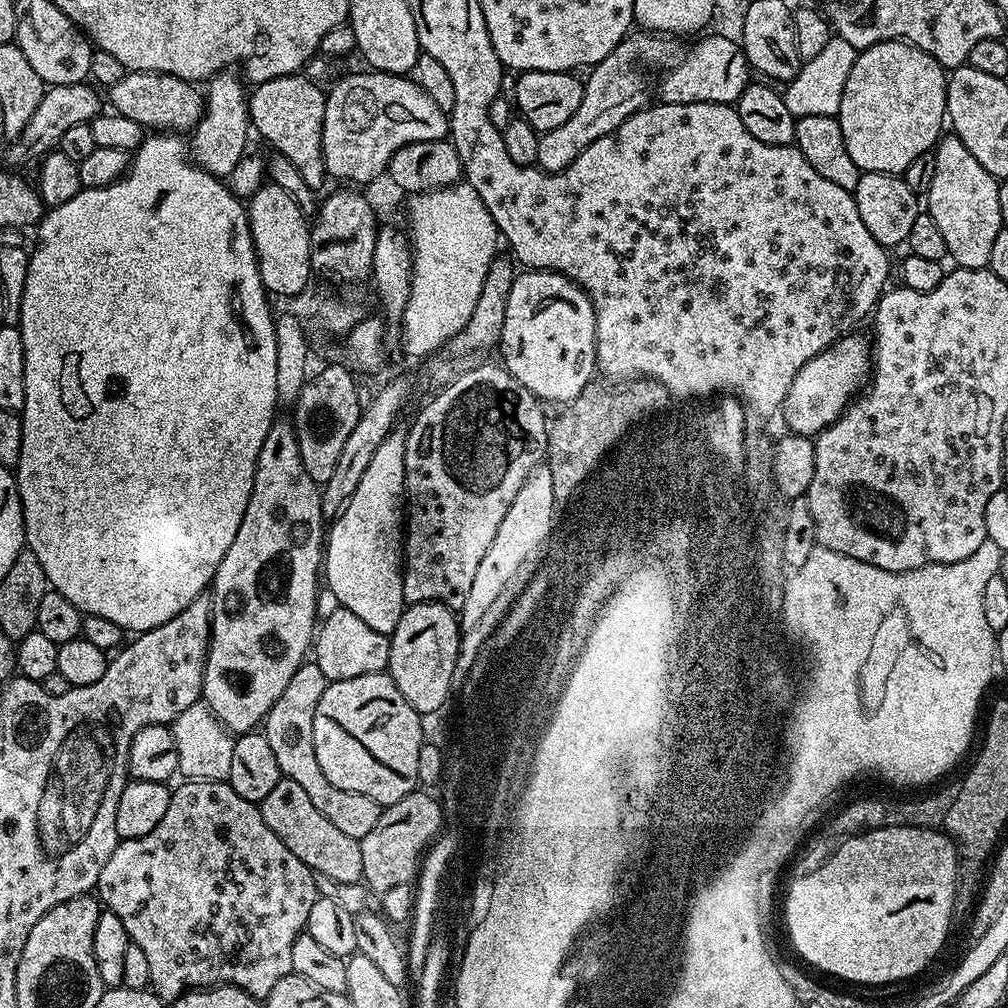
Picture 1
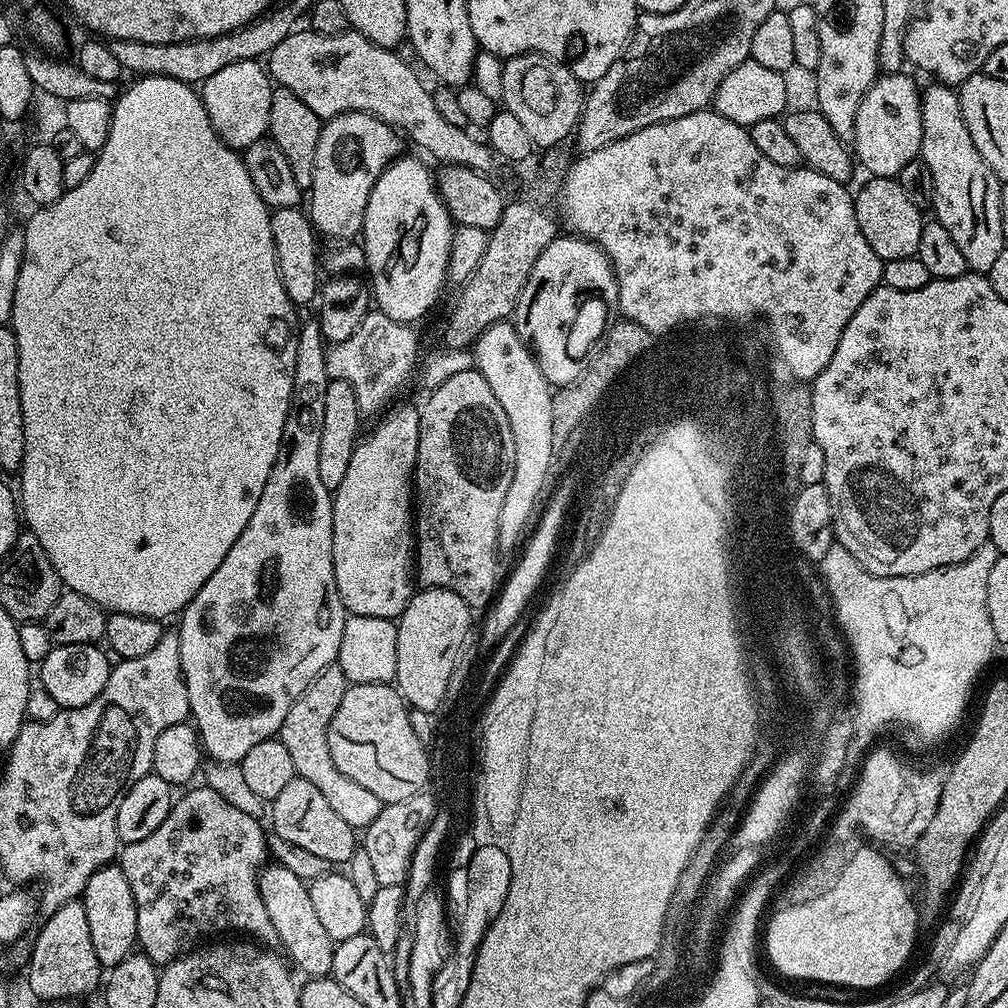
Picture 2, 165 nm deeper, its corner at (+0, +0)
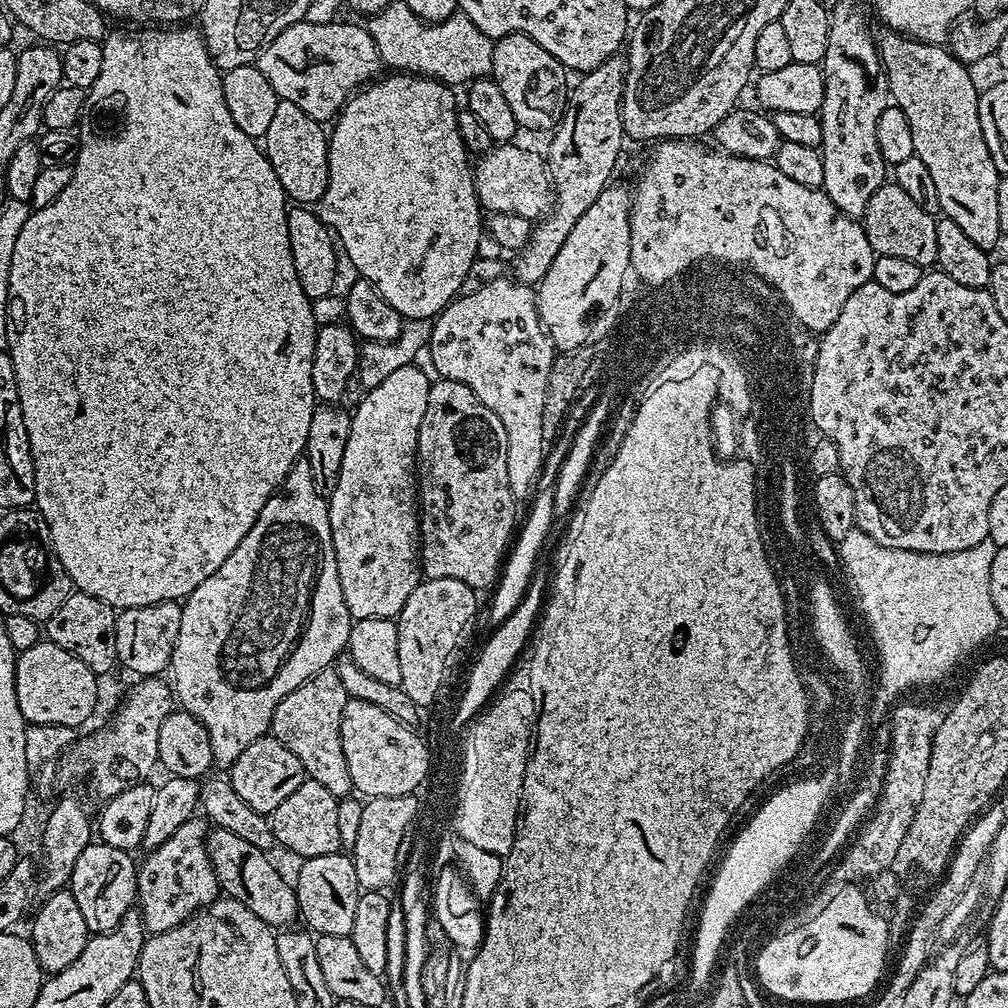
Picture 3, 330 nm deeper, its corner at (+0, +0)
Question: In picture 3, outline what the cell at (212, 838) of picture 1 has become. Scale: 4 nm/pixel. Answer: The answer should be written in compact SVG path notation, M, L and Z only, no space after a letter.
M193 818L182 822L175 834L170 834L162 846L151 849L148 857L138 864L136 873L136 899L144 927L155 934L174 930L186 922L194 913L215 902L221 895L220 883L212 869L208 853L208 833L210 825L207 819Z

